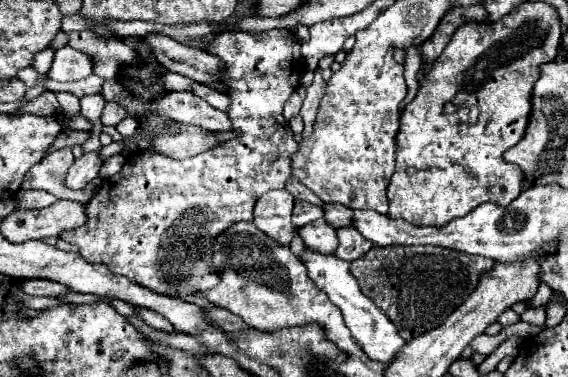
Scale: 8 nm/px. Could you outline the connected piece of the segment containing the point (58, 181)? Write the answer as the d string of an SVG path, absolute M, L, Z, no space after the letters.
M62 148L56 152L50 152L40 164L32 166L26 172L24 186L32 190L46 190L54 194L57 199L69 199L87 204L92 196L85 194L81 190L68 190L64 188L64 176L72 164L74 156L70 148Z

